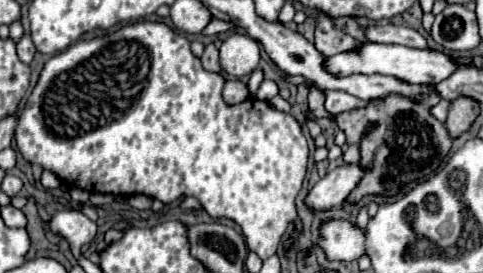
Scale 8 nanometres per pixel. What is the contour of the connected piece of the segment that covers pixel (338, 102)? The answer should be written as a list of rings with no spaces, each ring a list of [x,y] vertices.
[[[321,90],[325,94],[325,110],[331,114],[339,114],[345,110],[353,110],[353,108],[365,108],[369,102],[361,100],[357,96],[351,96],[347,92],[339,92],[339,90]]]

